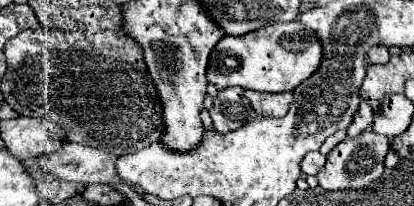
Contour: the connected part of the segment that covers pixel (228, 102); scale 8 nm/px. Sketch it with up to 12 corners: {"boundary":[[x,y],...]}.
{"boundary":[[244,90],[218,92],[210,116],[220,134],[256,118]]}

